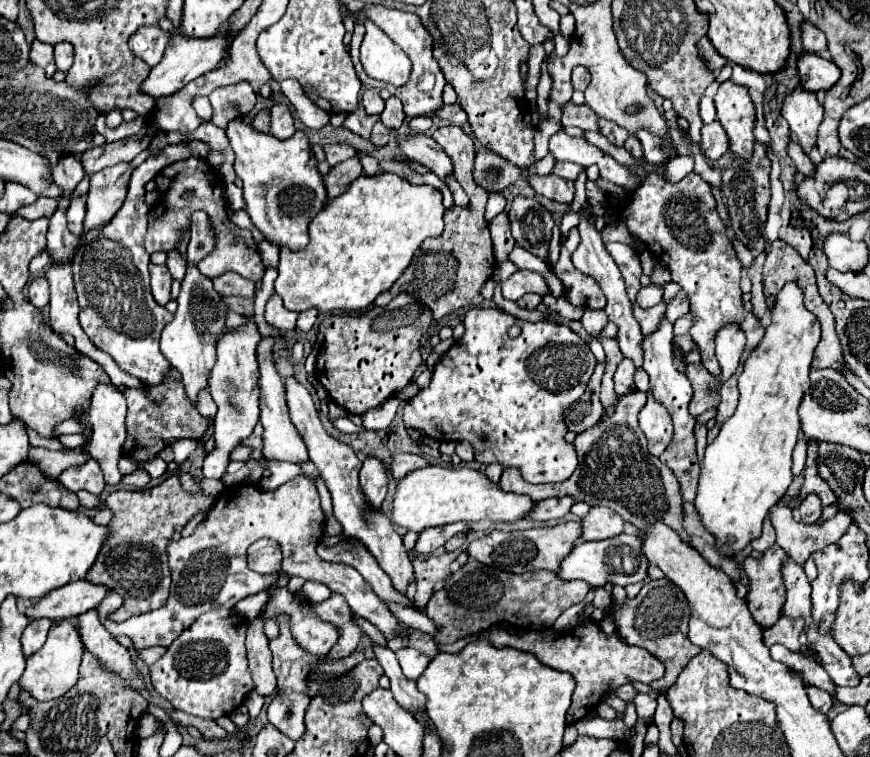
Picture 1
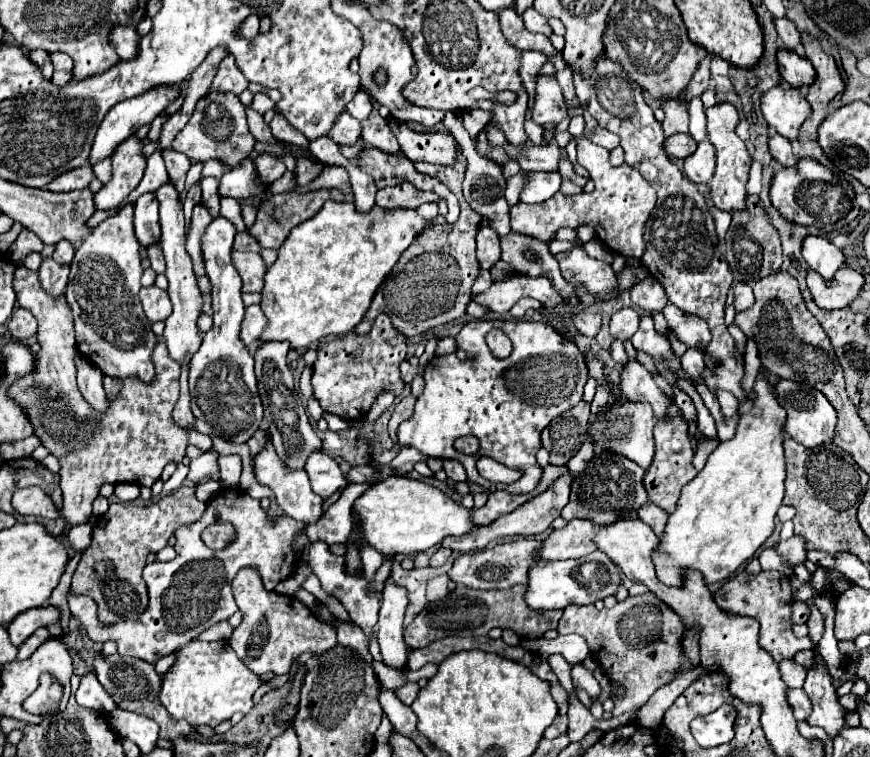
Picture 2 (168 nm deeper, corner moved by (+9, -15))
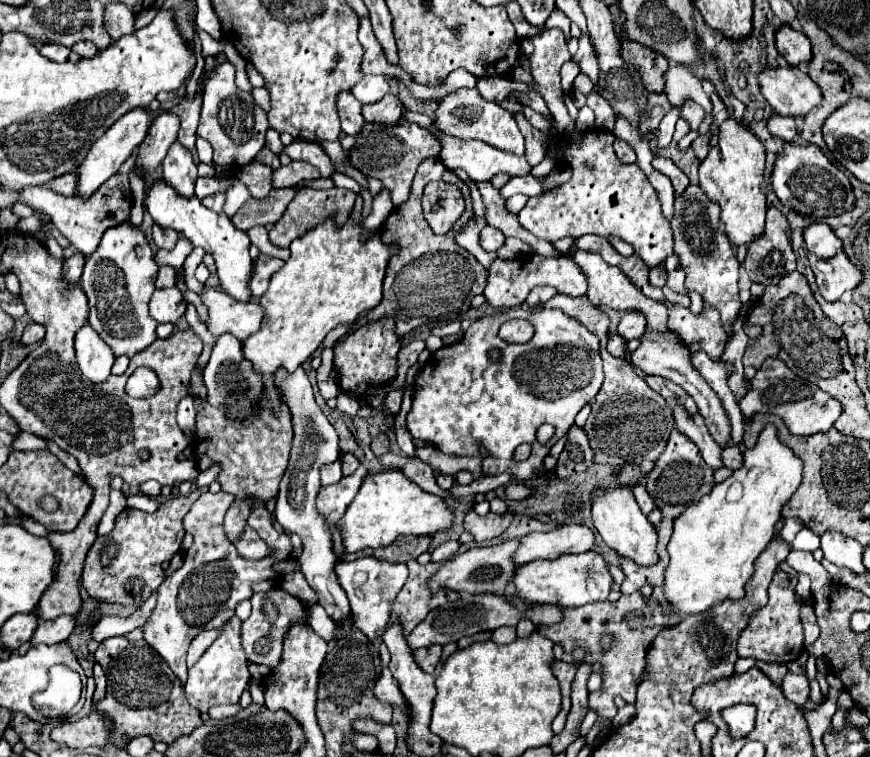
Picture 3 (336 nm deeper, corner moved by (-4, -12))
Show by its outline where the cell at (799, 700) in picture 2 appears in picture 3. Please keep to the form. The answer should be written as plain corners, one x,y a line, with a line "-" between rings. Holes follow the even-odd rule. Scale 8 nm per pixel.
787,673
785,679
783,679
783,685
781,685
781,691
783,695
793,701
795,705
803,707
807,697
809,697
809,679
805,675
793,675
793,673

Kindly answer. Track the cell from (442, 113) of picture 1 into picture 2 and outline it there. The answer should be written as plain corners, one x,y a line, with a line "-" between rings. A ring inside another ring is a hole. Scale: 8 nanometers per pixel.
481,109
462,111
461,116
464,128
466,128
473,139
475,139
479,131
492,118
492,114
490,112

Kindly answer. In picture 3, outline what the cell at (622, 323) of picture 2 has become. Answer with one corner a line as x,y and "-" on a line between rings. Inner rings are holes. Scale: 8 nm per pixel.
627,311
627,313
621,317
619,325
617,325
617,333
619,333
623,339
631,341
631,339
641,337
641,335
645,333
645,327
647,327
647,321
645,321
643,313

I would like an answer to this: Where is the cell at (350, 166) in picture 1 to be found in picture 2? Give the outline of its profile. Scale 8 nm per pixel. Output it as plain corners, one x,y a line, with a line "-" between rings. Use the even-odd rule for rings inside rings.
330,188
330,190
316,190
316,192
308,192
308,194
298,194
298,192
288,192
288,194
273,195
270,200
266,200
266,204
262,204
257,211
256,224
248,230
252,238
256,238
256,242
262,248
280,248
282,242
286,240
288,232
310,220
312,216
318,214
318,210
324,206
326,200
336,200
336,202
344,202
344,194
338,188

